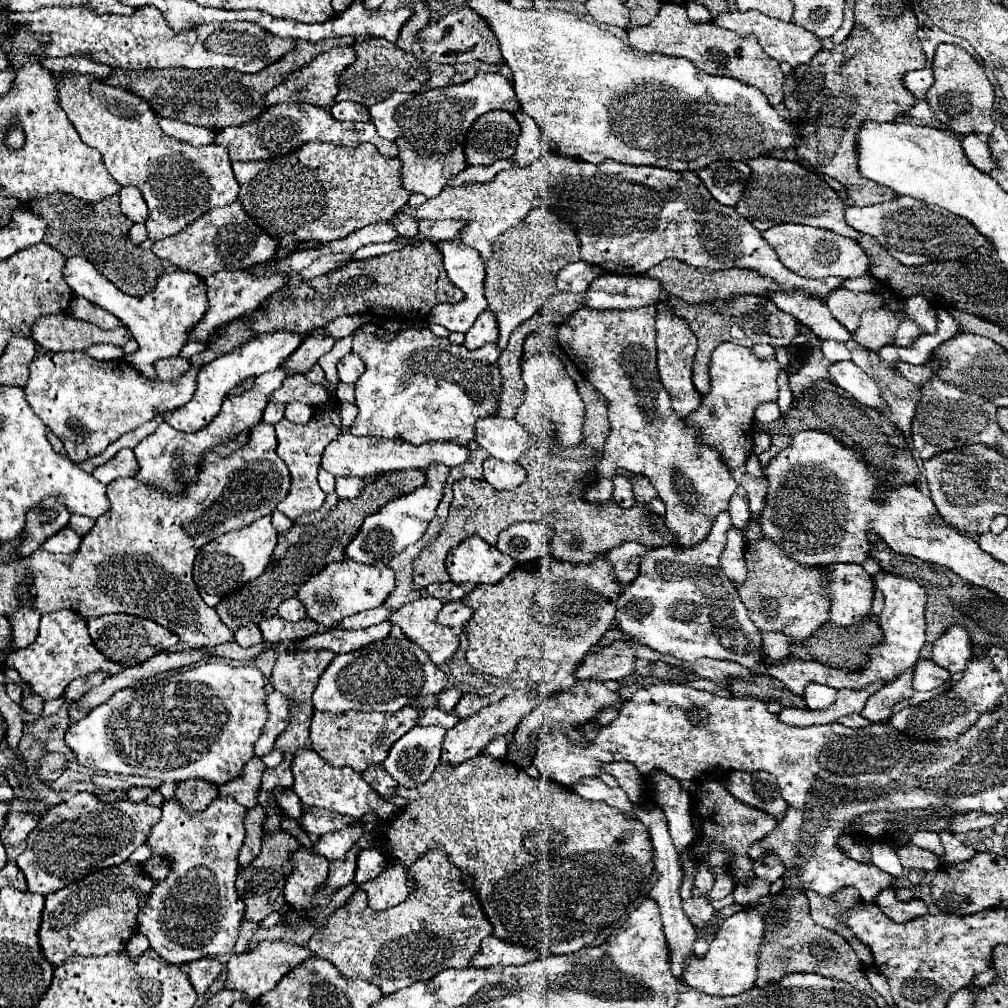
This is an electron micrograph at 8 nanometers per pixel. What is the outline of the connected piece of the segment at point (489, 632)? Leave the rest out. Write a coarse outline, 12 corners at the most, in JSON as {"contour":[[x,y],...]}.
{"contour":[[606,555],[476,585],[466,661],[578,665],[622,595]]}

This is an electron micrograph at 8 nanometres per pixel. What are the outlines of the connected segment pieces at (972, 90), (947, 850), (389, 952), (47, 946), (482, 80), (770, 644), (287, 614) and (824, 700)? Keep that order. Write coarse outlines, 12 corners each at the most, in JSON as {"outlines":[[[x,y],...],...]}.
{"outlines":[[[940,45],[928,103],[960,135],[994,129],[994,87],[958,45]],[[940,833],[944,863],[970,861],[978,851],[952,833]],[[440,847],[386,911],[358,887],[308,941],[384,995],[470,967],[492,925]],[[126,861],[46,905],[38,933],[56,967],[122,951],[156,883]],[[500,73],[368,107],[404,189],[432,199],[466,169],[464,133],[520,109]],[[762,633],[768,663],[790,655],[792,641],[784,633]],[[292,597],[278,607],[276,615],[286,621],[306,617],[304,605]],[[812,683],[804,689],[808,709],[830,707],[836,689]]]}

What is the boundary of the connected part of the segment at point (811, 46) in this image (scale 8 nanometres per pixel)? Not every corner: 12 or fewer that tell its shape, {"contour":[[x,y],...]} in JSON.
{"contour":[[730,11],[714,23],[756,35],[772,59],[792,67],[822,49],[814,33],[760,11]]}

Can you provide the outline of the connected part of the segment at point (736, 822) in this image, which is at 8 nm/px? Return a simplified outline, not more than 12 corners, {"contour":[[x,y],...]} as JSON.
{"contour":[[722,781],[700,787],[692,843],[694,897],[714,885],[708,845],[730,849],[734,879],[752,873],[748,847],[774,817],[736,801]]}

